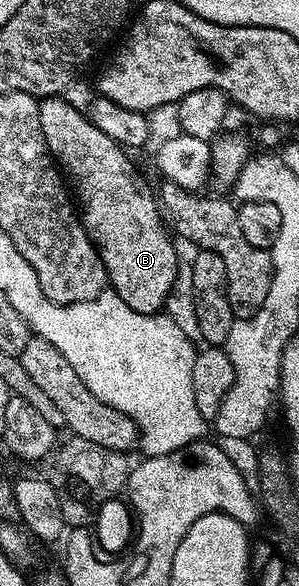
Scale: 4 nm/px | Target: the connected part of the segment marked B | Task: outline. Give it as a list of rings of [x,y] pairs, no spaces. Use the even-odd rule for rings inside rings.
[[[56,95],[46,96],[40,100],[40,125],[48,151],[58,161],[59,167],[69,177],[72,175],[76,179],[75,195],[78,200],[80,195],[84,228],[88,232],[88,237],[95,243],[100,253],[100,261],[108,271],[109,285],[134,310],[145,314],[159,313],[165,307],[174,286],[179,259],[175,256],[174,236],[172,232],[168,233],[169,225],[162,215],[157,193],[148,185],[147,178],[132,165],[131,158],[127,156],[129,153],[119,142],[104,134],[83,111],[80,113],[66,99],[68,98],[63,95]]]

